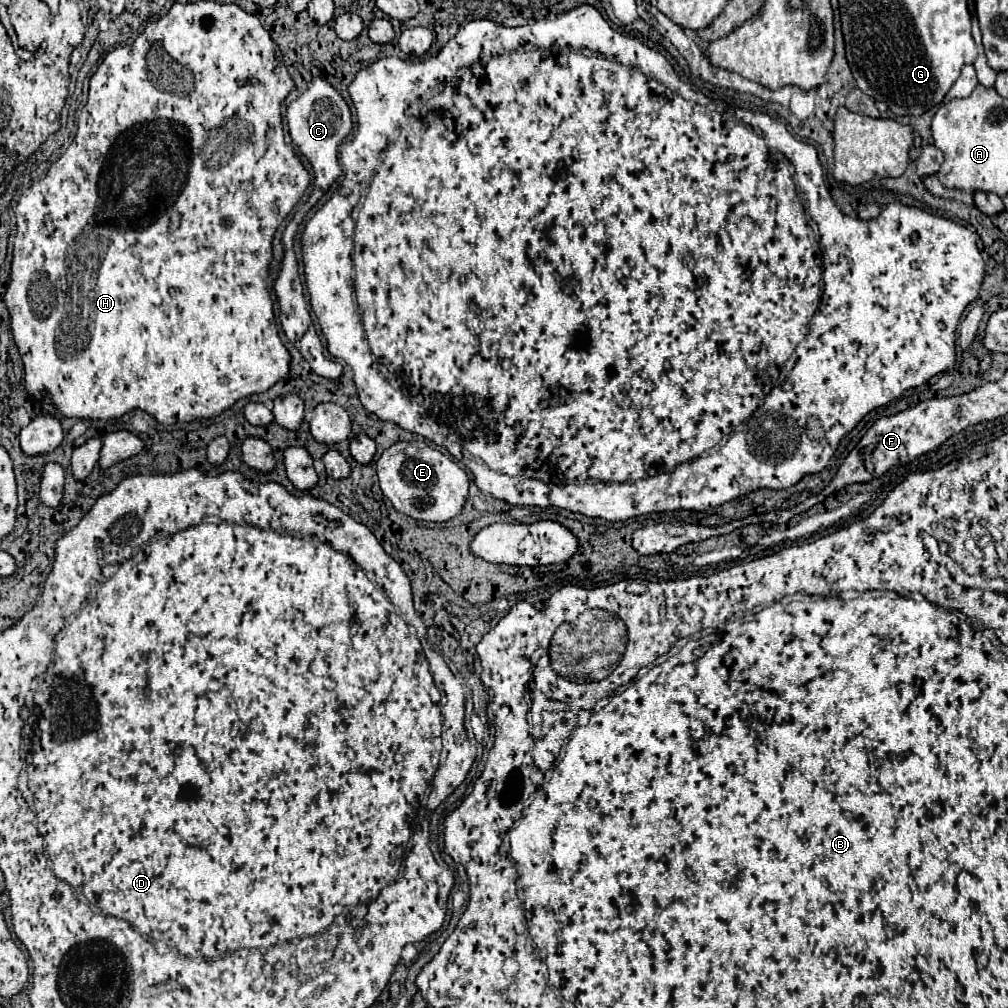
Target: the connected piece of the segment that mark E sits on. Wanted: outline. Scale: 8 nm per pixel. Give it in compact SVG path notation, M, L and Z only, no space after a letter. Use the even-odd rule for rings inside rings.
M424 441L394 443L376 461L376 473L380 489L390 499L394 509L416 521L448 521L460 515L468 497L466 471L460 469L458 463L444 455L440 449L434 449Z

